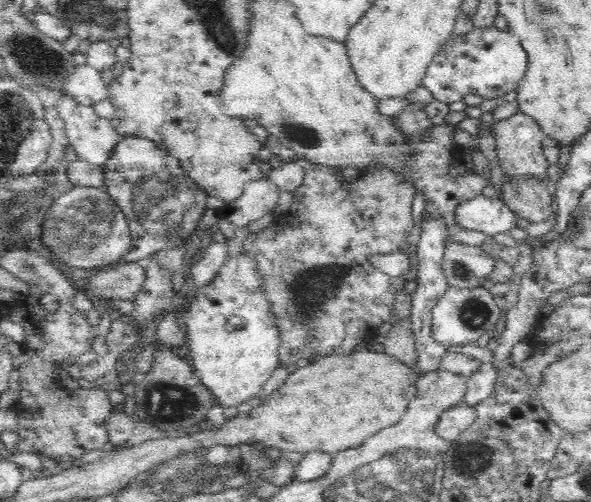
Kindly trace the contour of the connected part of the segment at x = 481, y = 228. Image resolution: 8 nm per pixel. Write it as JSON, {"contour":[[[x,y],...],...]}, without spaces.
{"contour":[[[482,195],[459,203],[454,210],[457,230],[476,230],[492,237],[515,228],[517,219],[506,203]]]}

